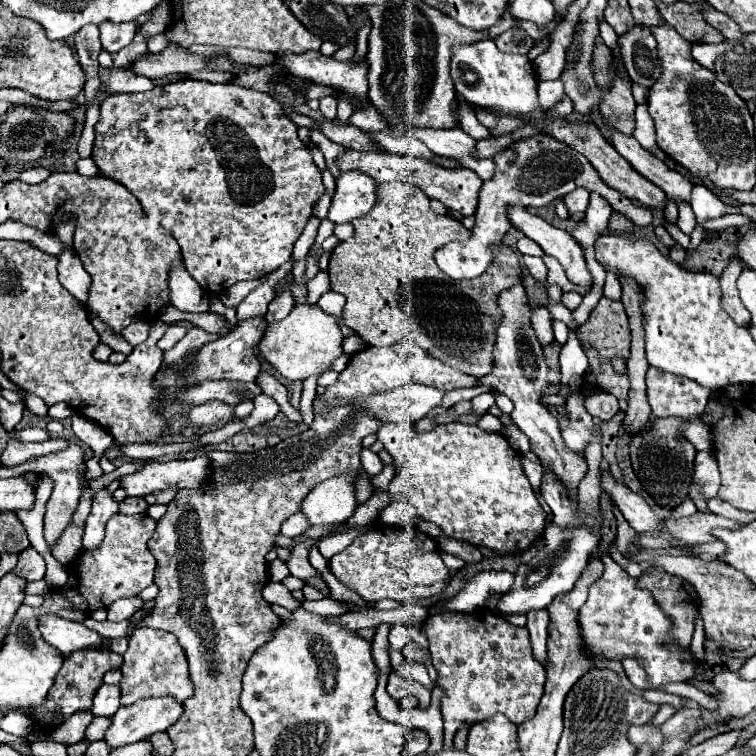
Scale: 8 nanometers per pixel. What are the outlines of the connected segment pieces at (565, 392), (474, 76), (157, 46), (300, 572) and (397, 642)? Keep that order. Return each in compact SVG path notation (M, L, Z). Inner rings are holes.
M569 329L568 340L562 346L559 364L562 374L560 381L562 389L557 394L568 397L572 393L569 388L571 377L575 374L583 375L588 369L588 359L573 329Z
M479 40L475 44L457 44L451 48L451 78L457 96L469 104L489 108L497 114L539 116L537 80L533 64L527 56L503 54L493 40Z
M161 32L161 34L155 34L155 36L151 36L149 40L147 40L147 52L163 52L163 48L167 48L167 46L171 46L173 42Z
M319 538L299 540L299 542L295 542L295 544L289 548L291 556L289 556L289 560L287 560L287 568L289 568L289 572L291 572L295 578L305 580L305 578L317 576L317 572L315 572L315 570L311 568L311 564L309 564L309 548L315 546L315 544L319 544Z
M395 624L389 632L389 644L393 650L403 650L403 646L409 642L409 628L403 624Z

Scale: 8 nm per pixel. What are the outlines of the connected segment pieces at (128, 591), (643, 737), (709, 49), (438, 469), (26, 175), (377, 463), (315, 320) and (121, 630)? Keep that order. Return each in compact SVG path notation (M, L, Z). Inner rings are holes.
M149 514L113 516L105 526L103 542L91 552L81 552L67 566L69 572L67 584L61 588L51 588L51 592L65 598L73 610L81 610L85 614L91 614L99 608L107 608L119 598L137 596L143 588L153 584L153 572L157 562L147 548L147 542L153 536L153 532L155 520Z
M643 724L643 726L629 728L629 740L631 740L635 746L651 744L653 748L661 748L661 744L663 744L663 734L661 734L659 728L653 728L653 726L649 726L649 724Z
M723 42L723 44L693 44L691 46L691 58L705 66L705 68L713 68L713 62L717 56L733 50L735 42Z
M441 424L425 434L413 436L405 442L401 452L407 456L407 468L391 480L391 500L409 500L423 520L437 524L449 538L463 540L473 546L485 546L499 554L521 554L541 538L547 514L531 490L519 456L501 434L483 432L475 424Z
M32 167L23 170L19 175L19 180L35 185L45 181L51 174L51 171L44 167Z
M363 448L363 450L361 450L361 466L363 466L363 470L365 470L369 476L377 476L377 474L383 470L381 458L379 458L375 452L371 452L369 448Z
M295 306L291 314L275 324L269 324L259 350L261 356L287 380L305 380L313 374L329 370L333 360L343 354L343 334L333 316L327 316L319 306Z
M87 616L87 618L83 620L83 624L85 624L89 630L95 630L95 632L97 632L99 636L103 636L103 638L121 638L121 636L133 632L133 630L129 628L129 620L113 624L113 622L109 622L109 620L97 622L97 620L93 620L91 616Z

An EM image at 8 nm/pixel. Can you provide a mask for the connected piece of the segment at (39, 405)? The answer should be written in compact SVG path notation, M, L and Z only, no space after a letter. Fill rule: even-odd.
M26 392L26 403L25 409L29 410L30 412L38 415L38 416L45 416L47 415L49 407L36 395Z

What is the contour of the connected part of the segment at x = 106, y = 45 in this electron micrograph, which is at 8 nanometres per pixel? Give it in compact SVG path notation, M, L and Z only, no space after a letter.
M127 22L127 24L101 24L101 46L105 52L115 54L121 48L125 48L133 36L135 36L137 24Z

